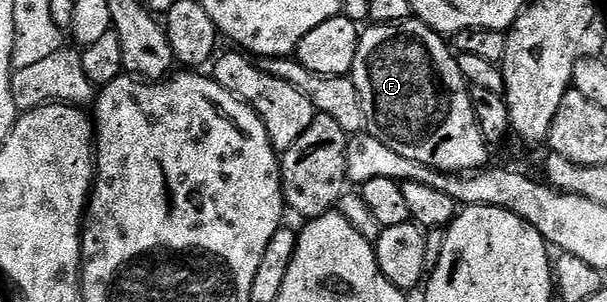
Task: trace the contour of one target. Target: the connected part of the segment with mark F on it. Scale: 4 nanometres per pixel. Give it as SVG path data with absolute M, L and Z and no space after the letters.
M418 19L398 21L392 25L371 23L366 28L359 34L349 74L353 87L357 89L357 99L361 101L365 132L373 139L381 139L389 151L397 151L397 155L405 155L405 159L440 169L442 173L464 173L484 168L488 164L489 145L477 127L469 86L463 80L458 60L448 42Z

